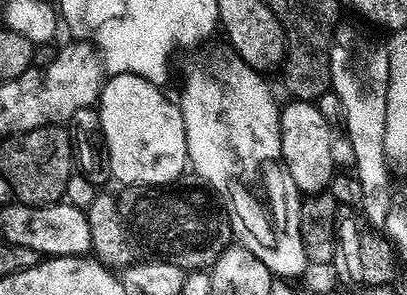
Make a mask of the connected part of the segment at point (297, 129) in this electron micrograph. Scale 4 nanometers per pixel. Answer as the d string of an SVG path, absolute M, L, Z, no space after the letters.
M290 100L281 111L281 157L302 194L328 190L335 176L333 169L333 133L329 121L312 101Z

